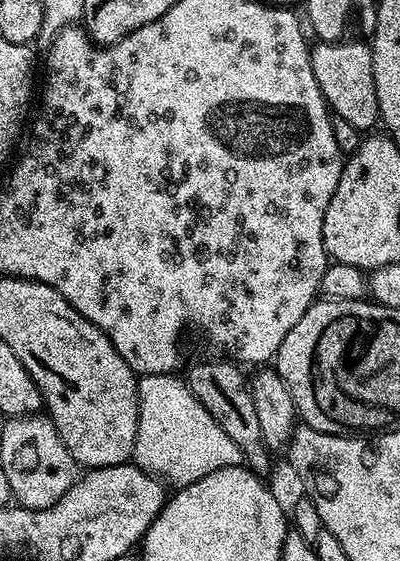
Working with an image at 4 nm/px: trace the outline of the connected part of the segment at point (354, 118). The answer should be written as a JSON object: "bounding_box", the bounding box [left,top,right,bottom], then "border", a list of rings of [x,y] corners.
{"bounding_box":[309,41,381,131],"border":[[[322,41],[312,46],[309,58],[311,71],[315,71],[315,83],[325,97],[325,104],[339,119],[347,119],[351,127],[362,131],[378,124],[381,112],[379,99],[375,95],[375,71],[373,70],[373,51],[361,41]]]}

